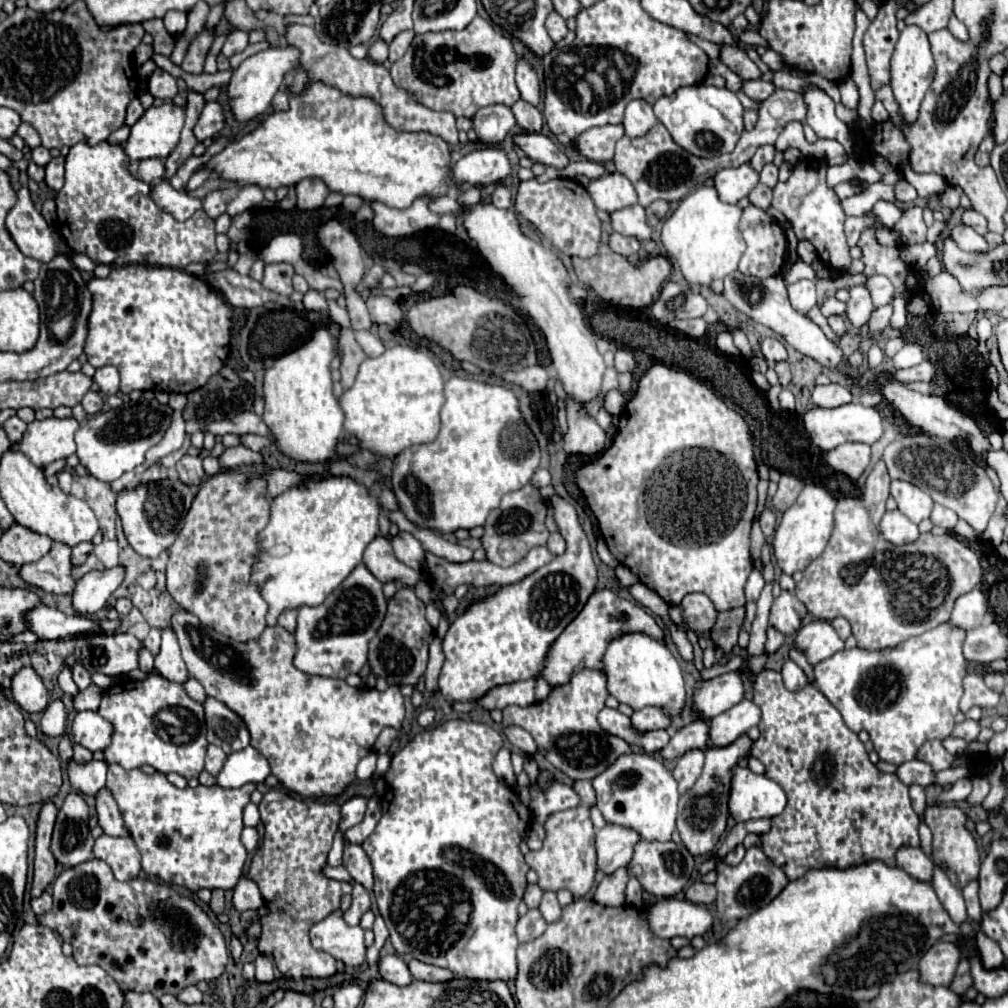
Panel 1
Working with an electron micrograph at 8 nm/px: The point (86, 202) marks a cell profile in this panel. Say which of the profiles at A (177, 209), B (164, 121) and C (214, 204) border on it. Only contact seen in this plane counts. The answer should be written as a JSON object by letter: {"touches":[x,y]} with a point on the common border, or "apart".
{"A":{"touches":[167,210]},"B":{"touches":[125,152]},"C":{"touches":[207,214]}}

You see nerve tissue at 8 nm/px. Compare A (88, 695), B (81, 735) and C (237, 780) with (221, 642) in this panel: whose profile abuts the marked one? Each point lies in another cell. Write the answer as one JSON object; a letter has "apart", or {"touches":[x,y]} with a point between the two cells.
{"A":"apart","B":"apart","C":{"touches":[263,755]}}

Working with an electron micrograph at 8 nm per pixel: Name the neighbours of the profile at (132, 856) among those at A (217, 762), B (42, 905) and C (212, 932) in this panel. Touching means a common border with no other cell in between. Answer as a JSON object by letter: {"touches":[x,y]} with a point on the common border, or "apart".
{"A":"apart","B":"apart","C":{"touches":[113,872]}}

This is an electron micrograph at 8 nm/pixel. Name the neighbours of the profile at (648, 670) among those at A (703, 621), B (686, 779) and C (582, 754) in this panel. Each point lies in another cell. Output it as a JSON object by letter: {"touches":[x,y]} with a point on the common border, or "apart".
{"A":"apart","B":"apart","C":{"touches":[606,680]}}

